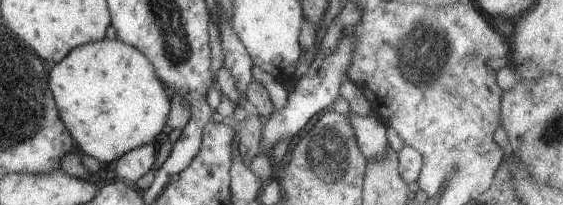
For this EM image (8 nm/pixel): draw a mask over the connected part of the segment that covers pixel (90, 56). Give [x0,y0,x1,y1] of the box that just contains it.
[49,39,171,163]

